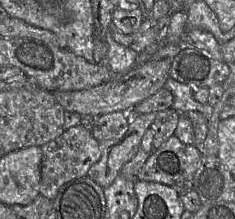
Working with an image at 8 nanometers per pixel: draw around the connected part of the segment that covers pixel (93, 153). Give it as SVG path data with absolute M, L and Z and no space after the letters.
M87 123L65 130L59 137L41 146L40 195L53 201L60 188L68 182L88 177L90 167L101 158L99 142L93 137Z

